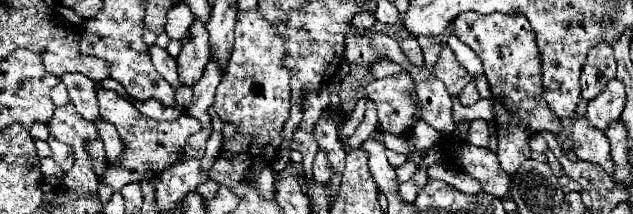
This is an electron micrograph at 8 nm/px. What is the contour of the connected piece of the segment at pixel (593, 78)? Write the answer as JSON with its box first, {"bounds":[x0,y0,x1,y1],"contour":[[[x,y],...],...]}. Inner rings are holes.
{"bounds":[581,44,615,100],"contour":[[[597,44],[587,54],[585,66],[581,70],[581,96],[585,100],[595,98],[611,78],[615,78],[613,48],[609,44]]]}

